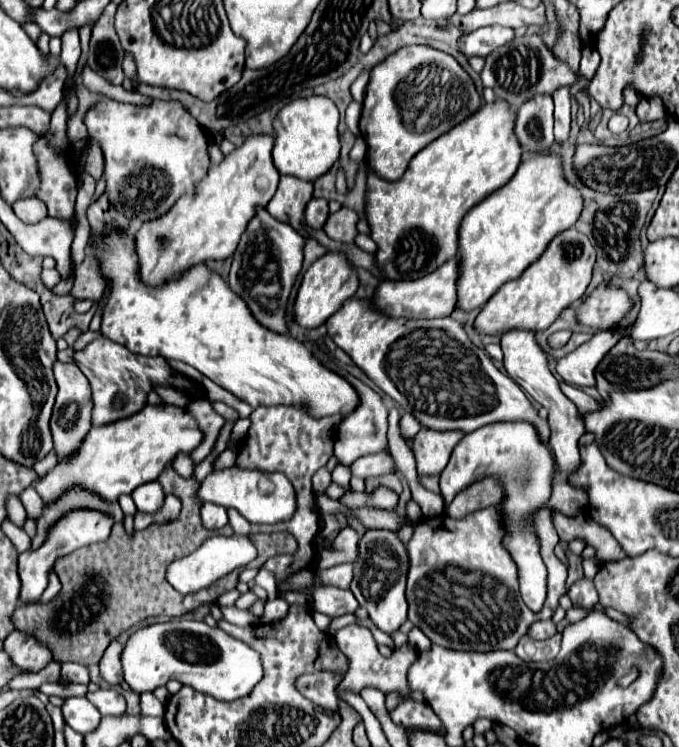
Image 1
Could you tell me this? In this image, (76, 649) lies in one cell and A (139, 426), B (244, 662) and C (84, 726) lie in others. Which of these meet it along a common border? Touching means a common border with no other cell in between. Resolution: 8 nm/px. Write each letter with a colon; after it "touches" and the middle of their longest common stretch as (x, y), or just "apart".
A: touches (162, 471)
B: touches (175, 616)
C: apart

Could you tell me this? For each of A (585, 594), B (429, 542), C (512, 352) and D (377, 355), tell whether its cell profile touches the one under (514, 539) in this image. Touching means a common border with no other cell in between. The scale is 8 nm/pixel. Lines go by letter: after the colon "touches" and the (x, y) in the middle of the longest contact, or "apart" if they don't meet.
A: apart
B: touches (515, 565)
C: touches (554, 457)
D: touches (513, 420)

